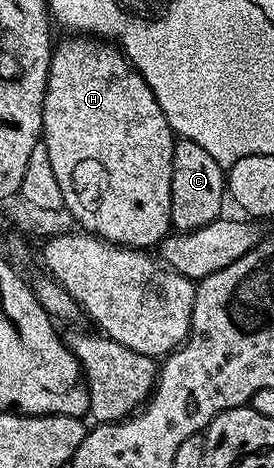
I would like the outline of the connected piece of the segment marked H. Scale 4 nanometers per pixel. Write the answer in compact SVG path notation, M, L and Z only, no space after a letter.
M68 35L52 51L44 92L42 142L49 152L54 177L61 188L63 208L83 232L122 245L151 250L172 229L170 179L177 138L172 132L154 91L115 44L92 35Z

